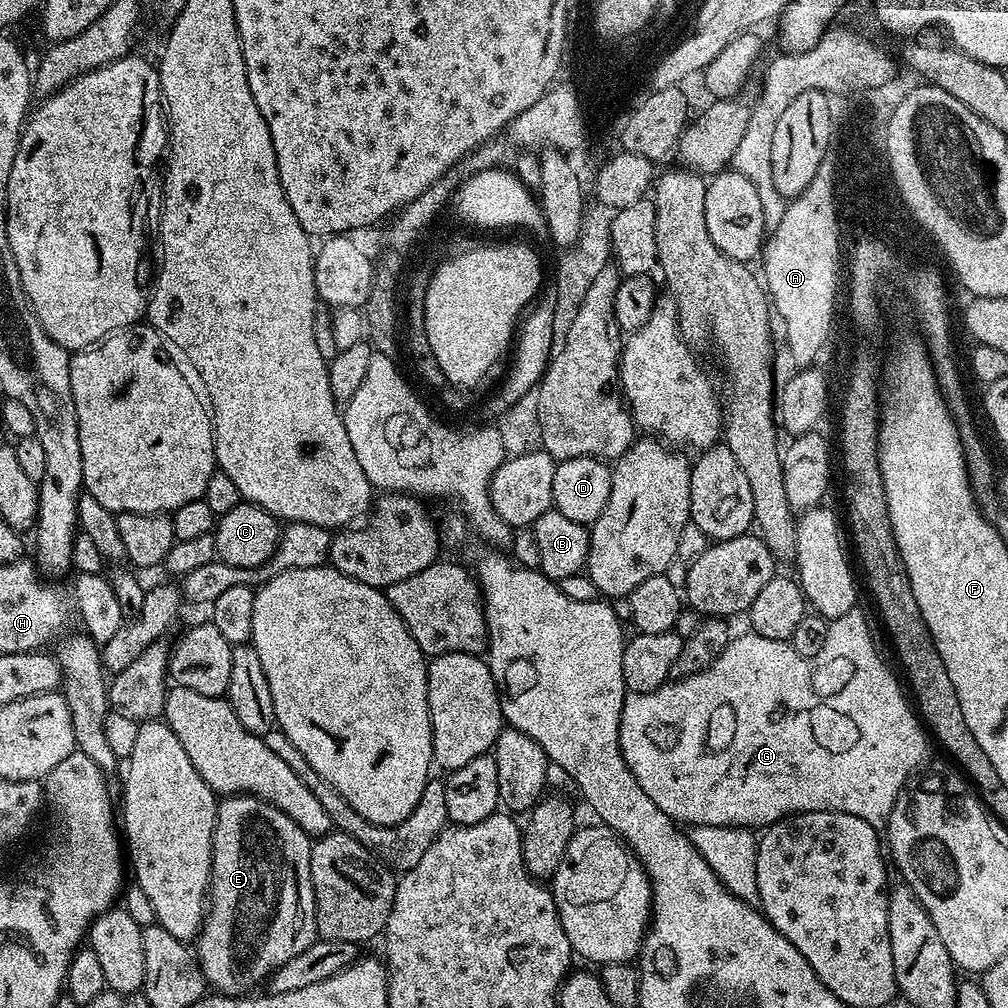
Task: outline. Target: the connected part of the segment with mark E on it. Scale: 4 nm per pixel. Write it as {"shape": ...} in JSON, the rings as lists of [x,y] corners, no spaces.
{"shape":[[[226,796],[217,803],[216,825],[212,835],[212,882],[210,885],[210,903],[203,924],[200,925],[200,935],[194,941],[194,951],[200,968],[204,972],[204,979],[212,984],[217,993],[225,996],[246,996],[265,983],[278,966],[290,962],[294,954],[302,954],[306,946],[313,944],[316,939],[316,903],[314,902],[314,890],[310,878],[310,850],[314,843],[313,837],[308,836],[294,818],[286,818],[282,810],[278,810],[272,804],[260,799],[259,796]]]}

